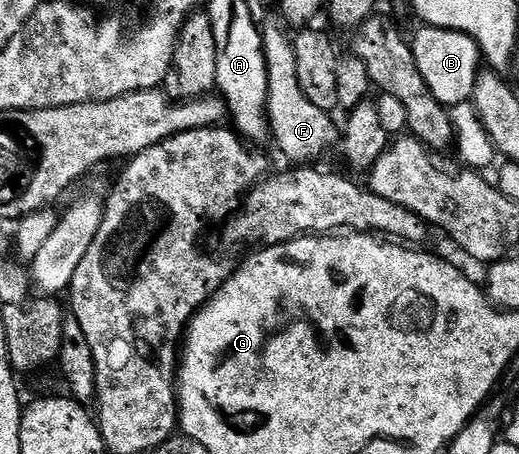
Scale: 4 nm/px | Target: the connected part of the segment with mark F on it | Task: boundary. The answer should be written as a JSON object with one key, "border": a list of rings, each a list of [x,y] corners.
{"border":[[[276,20],[268,26],[262,27],[263,31],[263,51],[265,52],[265,64],[267,65],[267,120],[269,123],[269,134],[273,139],[275,137],[275,146],[288,158],[291,164],[315,164],[322,154],[327,154],[331,149],[338,147],[341,142],[341,130],[330,113],[305,96],[301,92],[301,80],[297,80],[297,56],[295,55],[295,43],[288,27],[282,21]]]}

